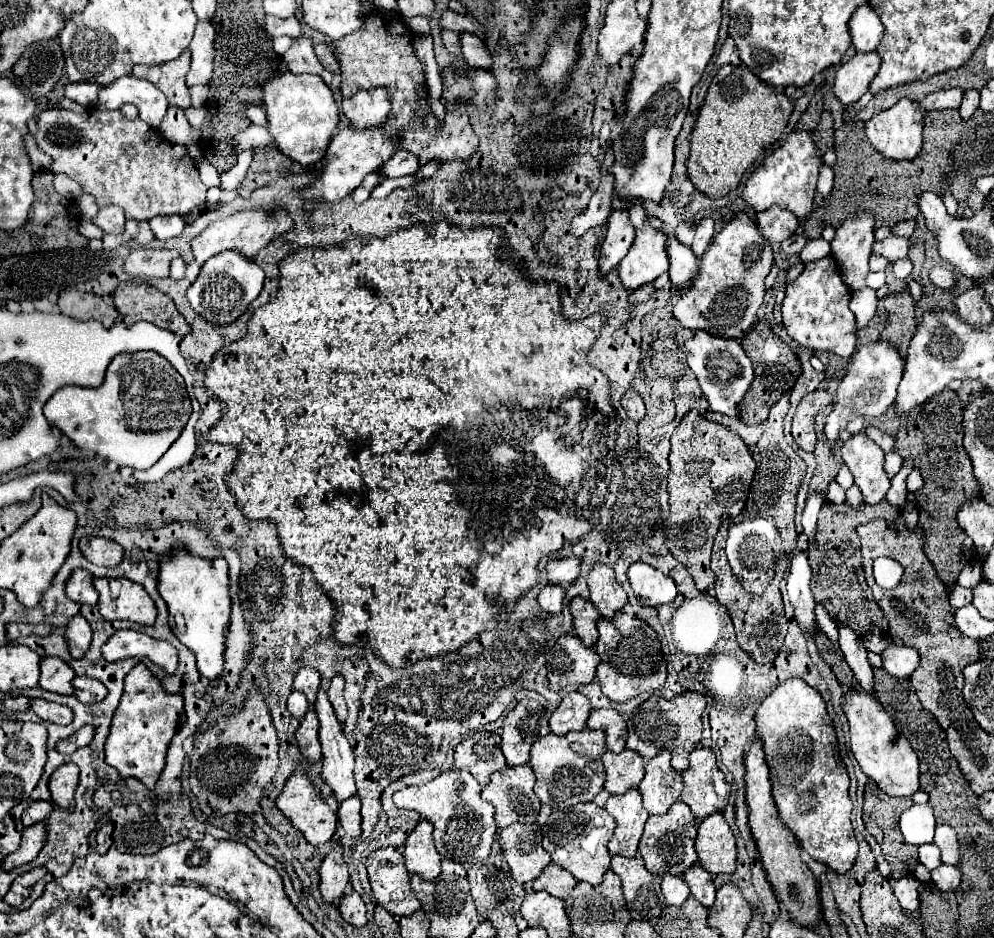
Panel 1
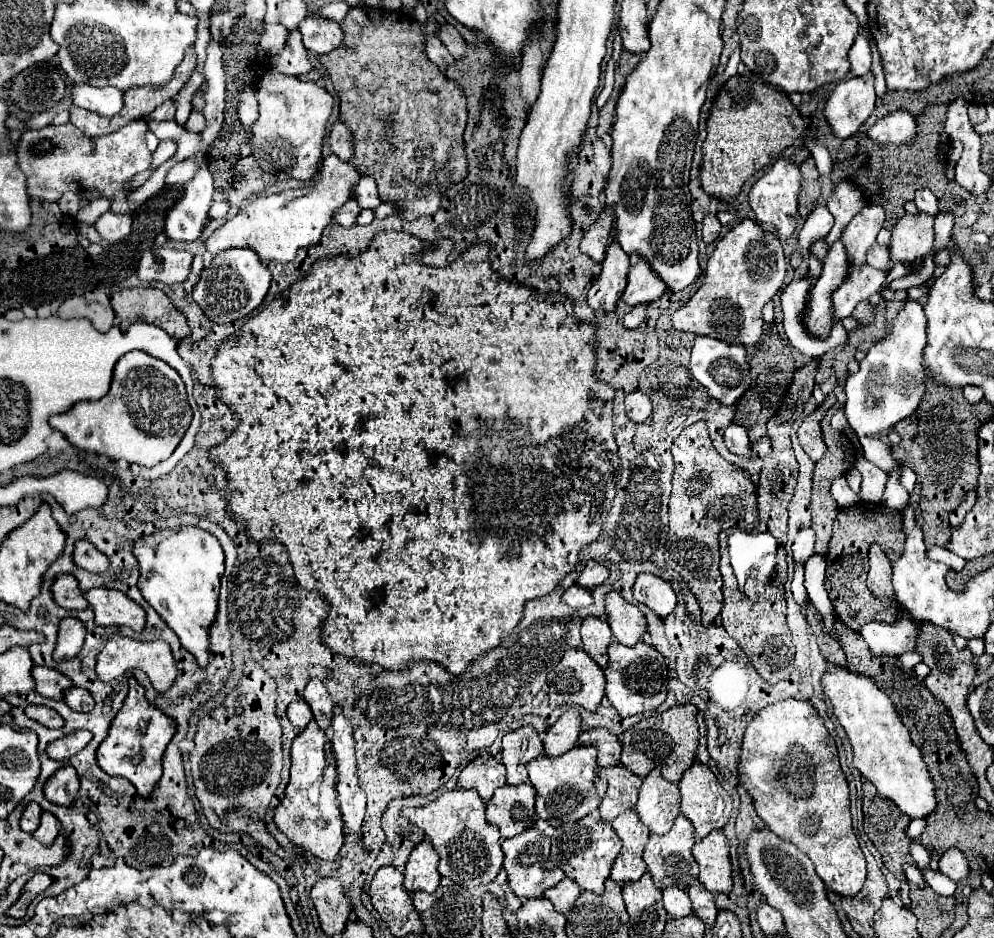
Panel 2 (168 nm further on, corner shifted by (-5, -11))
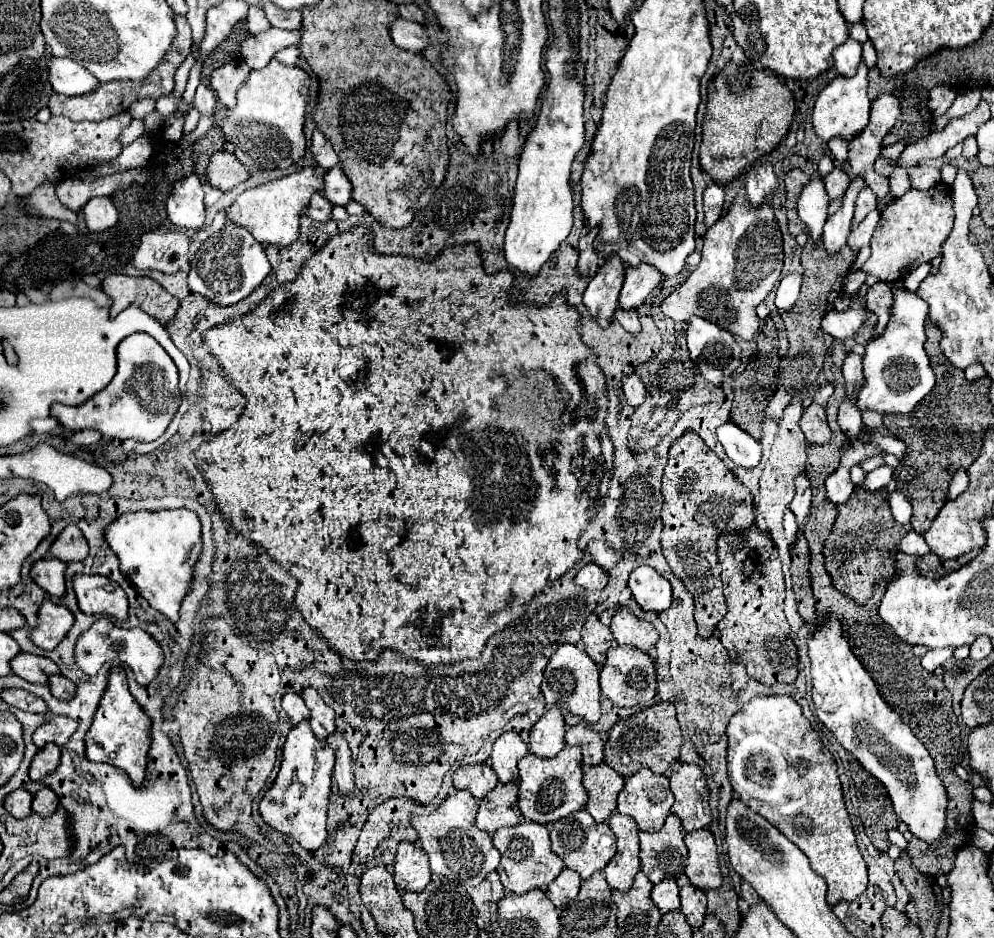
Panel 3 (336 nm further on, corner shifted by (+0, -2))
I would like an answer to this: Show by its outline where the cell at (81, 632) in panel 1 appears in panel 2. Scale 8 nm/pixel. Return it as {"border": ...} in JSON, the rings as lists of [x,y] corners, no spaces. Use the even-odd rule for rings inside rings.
{"border":[[[72,616],[62,618],[58,624],[58,642],[56,642],[54,660],[64,662],[76,658],[76,654],[82,650],[84,636],[86,636],[84,624],[78,618]]]}

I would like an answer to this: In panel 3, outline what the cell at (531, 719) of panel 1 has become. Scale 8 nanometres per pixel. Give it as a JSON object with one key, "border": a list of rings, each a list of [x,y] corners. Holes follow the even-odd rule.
{"border":[[[515,731],[503,733],[495,743],[493,743],[493,753],[491,753],[491,767],[495,769],[497,777],[501,783],[517,781],[519,769],[517,761],[529,753],[527,741],[519,737]]]}

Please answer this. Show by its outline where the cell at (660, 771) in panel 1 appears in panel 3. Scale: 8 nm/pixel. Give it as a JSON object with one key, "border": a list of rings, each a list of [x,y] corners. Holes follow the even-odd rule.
{"border":[[[643,767],[627,779],[625,789],[619,793],[617,801],[619,801],[617,811],[633,817],[641,831],[659,831],[663,827],[675,799],[673,799],[673,793],[669,789],[669,779],[665,775],[653,775],[647,767]]]}

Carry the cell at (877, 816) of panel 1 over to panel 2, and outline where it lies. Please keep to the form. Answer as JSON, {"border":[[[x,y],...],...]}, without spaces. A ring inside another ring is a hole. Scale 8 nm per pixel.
{"border":[[[864,780],[864,798],[862,798],[862,812],[864,812],[864,832],[866,836],[872,840],[872,844],[876,846],[876,850],[880,852],[882,860],[884,860],[884,866],[898,878],[898,880],[904,880],[904,870],[902,870],[902,864],[908,862],[908,864],[914,864],[912,856],[910,856],[910,844],[912,840],[906,836],[906,826],[910,824],[910,820],[898,810],[898,806],[894,806],[894,802],[890,802],[888,798],[882,798],[874,786]]]}

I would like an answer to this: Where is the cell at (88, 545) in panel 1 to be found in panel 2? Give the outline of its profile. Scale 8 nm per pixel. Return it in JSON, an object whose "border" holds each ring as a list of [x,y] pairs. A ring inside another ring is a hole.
{"border":[[[78,540],[74,544],[74,552],[72,552],[72,560],[78,568],[84,568],[88,572],[104,572],[108,562],[106,556],[102,552],[98,552],[98,548],[94,544],[90,544],[88,540]]]}

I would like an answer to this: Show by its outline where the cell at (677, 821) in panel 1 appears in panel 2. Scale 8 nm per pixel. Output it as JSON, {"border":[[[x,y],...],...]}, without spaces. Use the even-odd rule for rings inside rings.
{"border":[[[684,816],[676,818],[668,834],[664,836],[650,834],[648,844],[644,848],[644,862],[648,866],[648,872],[652,874],[656,888],[664,890],[666,886],[678,886],[686,890],[690,886],[690,882],[698,876],[698,864],[692,856],[692,846],[694,846],[694,828],[692,828],[692,822],[688,822],[688,818]]]}

